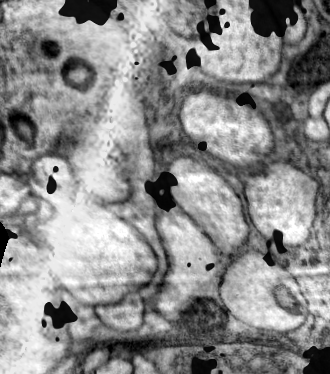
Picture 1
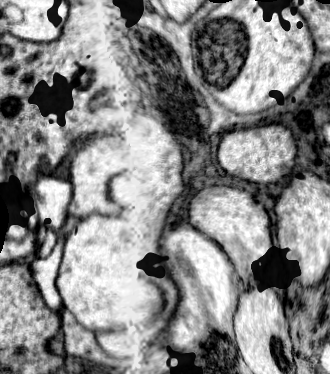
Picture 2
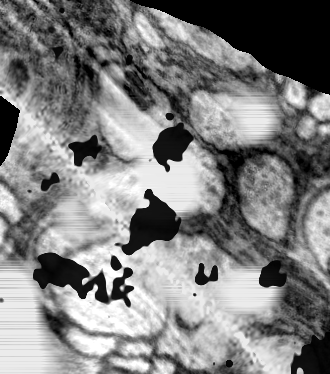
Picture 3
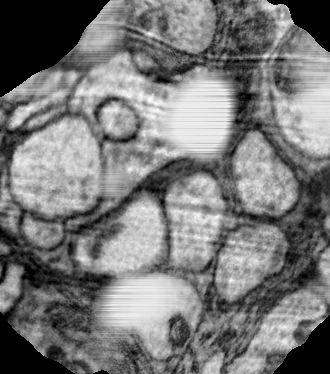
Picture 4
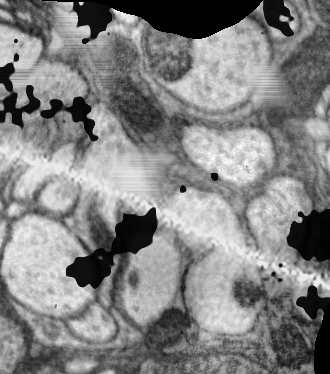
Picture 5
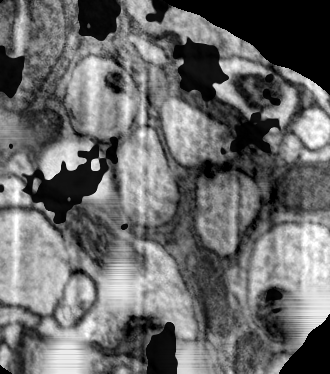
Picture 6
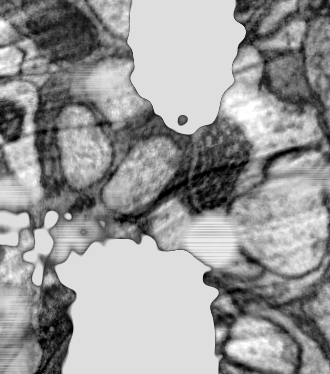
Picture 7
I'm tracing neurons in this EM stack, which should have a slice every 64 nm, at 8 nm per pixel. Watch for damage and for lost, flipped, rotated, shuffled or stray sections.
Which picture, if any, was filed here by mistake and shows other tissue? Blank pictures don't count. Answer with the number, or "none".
none

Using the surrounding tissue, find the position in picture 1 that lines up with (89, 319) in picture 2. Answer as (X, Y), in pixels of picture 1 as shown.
(84, 295)

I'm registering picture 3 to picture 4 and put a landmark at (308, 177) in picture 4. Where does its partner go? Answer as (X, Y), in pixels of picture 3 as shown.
(305, 185)

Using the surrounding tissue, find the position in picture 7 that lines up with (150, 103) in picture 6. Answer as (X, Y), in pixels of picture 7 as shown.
(79, 204)

